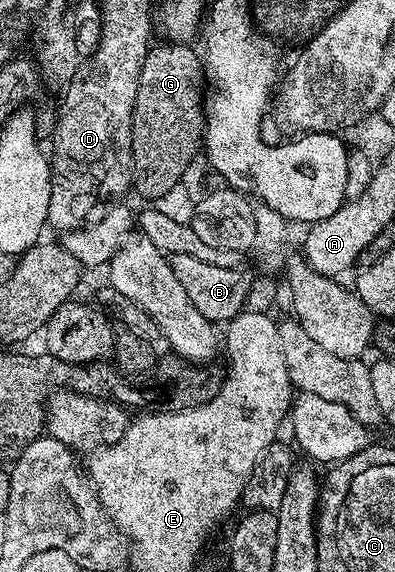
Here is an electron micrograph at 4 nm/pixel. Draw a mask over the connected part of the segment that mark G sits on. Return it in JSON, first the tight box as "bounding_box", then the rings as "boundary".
{"bounding_box":[133,42,204,202],"boundary":[[[186,42],[155,43],[144,58],[140,86],[136,94],[135,113],[146,115],[146,137],[134,137],[133,191],[156,202],[160,194],[172,190],[190,168],[194,155],[204,144],[204,64]]]}

